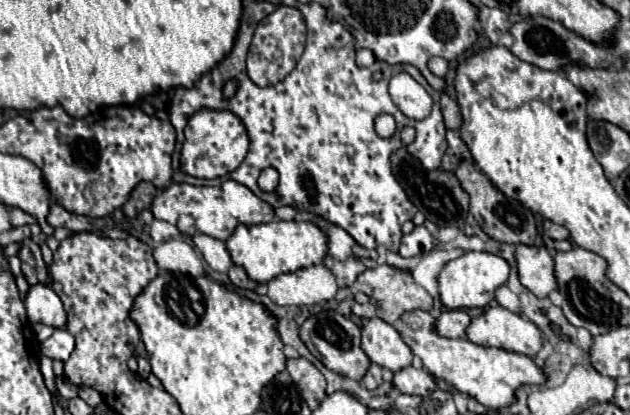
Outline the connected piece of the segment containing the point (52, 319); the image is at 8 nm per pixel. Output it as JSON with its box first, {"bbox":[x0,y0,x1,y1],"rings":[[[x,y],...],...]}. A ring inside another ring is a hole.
{"bbox":[24,284,66,328],"rings":[[[46,284],[30,286],[24,298],[24,306],[30,322],[40,322],[40,324],[58,326],[58,328],[66,326],[66,312],[64,312],[62,300]]]}

